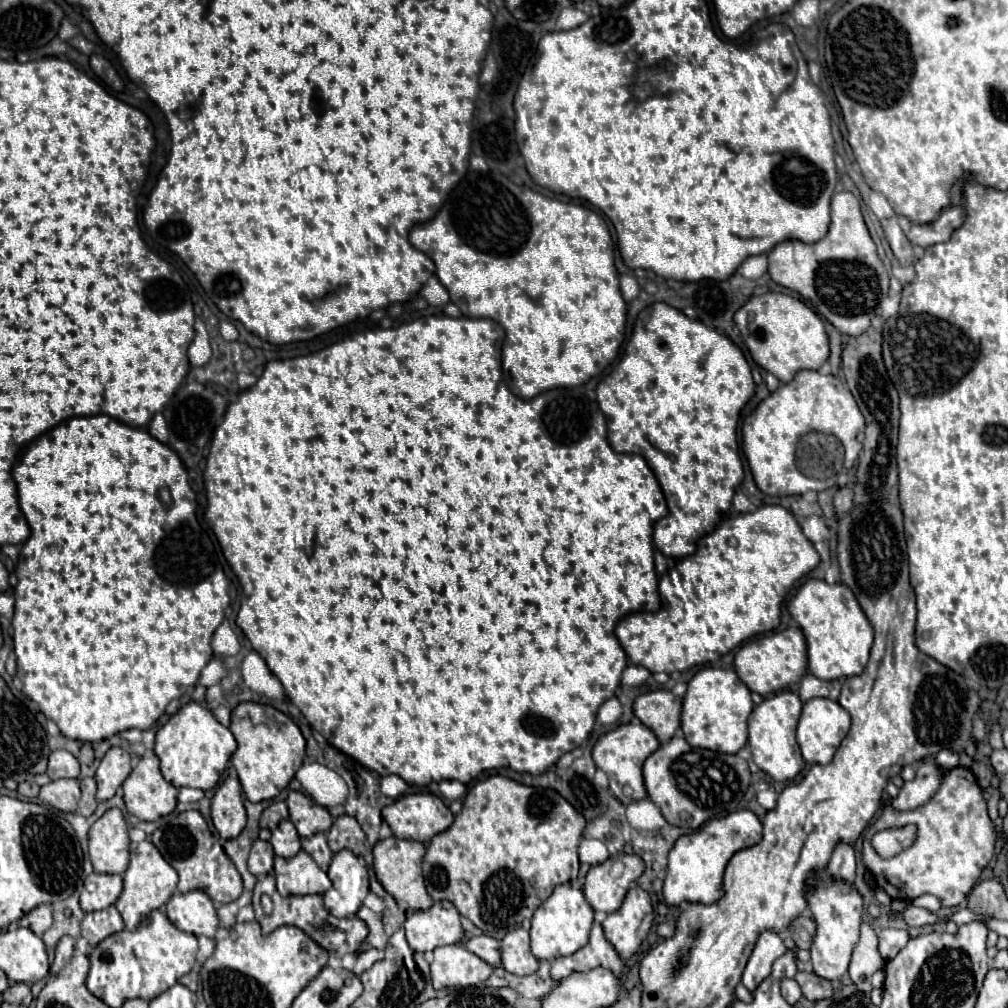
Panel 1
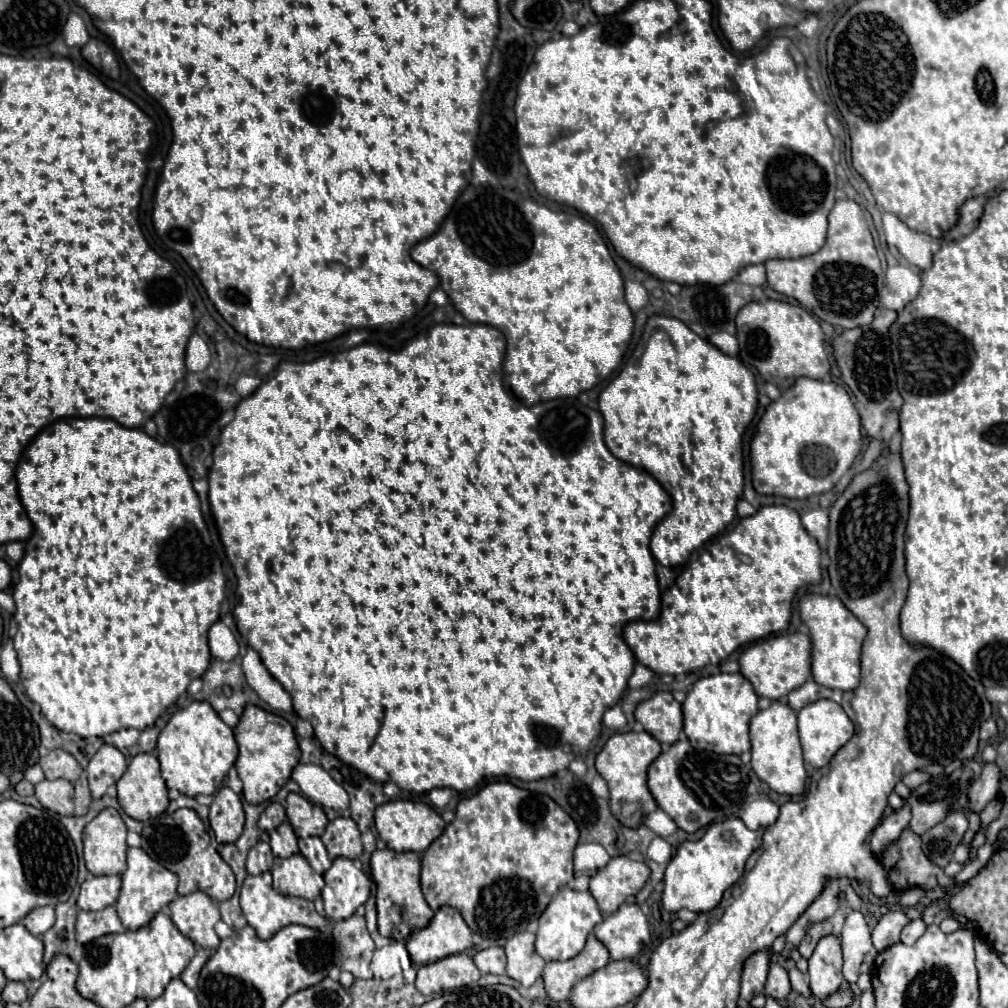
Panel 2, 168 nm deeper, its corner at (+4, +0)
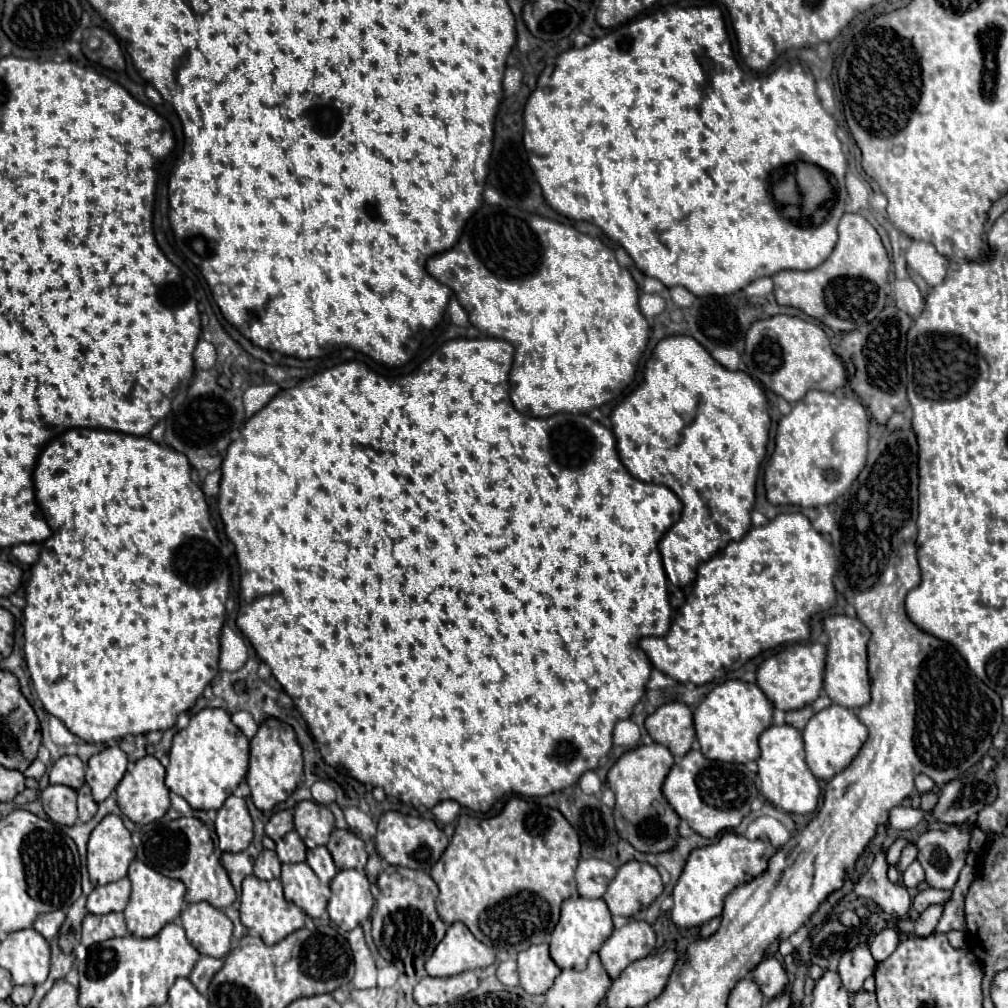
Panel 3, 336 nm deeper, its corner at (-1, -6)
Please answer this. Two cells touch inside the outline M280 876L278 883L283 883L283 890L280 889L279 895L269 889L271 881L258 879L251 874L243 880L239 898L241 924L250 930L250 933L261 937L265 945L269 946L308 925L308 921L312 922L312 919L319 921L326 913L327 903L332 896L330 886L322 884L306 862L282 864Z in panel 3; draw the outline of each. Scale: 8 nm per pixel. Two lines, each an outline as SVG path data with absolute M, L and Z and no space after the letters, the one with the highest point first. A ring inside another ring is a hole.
M306 862L282 864L280 876L278 883L283 883L280 891L284 899L303 910L309 921L319 921L332 896L330 886L322 884Z
M251 874L245 877L242 884L241 897L239 898L241 902L239 909L241 924L247 930L250 930L250 933L261 937L265 945L275 945L293 931L298 931L303 926L308 925L309 918L303 910L299 909L294 903L286 901L283 893L278 892L279 895L275 895L269 889L269 885L272 885L271 881L258 879Z

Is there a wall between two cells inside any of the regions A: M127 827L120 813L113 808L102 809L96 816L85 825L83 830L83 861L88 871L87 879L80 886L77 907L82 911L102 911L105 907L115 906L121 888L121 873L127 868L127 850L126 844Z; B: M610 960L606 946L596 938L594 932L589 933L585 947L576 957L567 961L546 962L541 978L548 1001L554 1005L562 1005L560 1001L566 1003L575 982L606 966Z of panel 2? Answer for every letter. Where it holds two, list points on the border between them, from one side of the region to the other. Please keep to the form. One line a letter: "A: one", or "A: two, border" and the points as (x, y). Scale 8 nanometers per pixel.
A: two, border (89, 874), (105, 874), (120, 875)
B: one

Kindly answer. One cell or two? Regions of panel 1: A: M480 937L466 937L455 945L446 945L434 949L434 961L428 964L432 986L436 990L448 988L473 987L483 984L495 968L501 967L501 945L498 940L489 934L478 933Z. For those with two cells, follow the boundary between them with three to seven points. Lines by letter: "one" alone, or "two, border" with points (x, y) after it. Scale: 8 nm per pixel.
A: two, border (464, 941), (464, 945), (469, 950), (494, 968)

